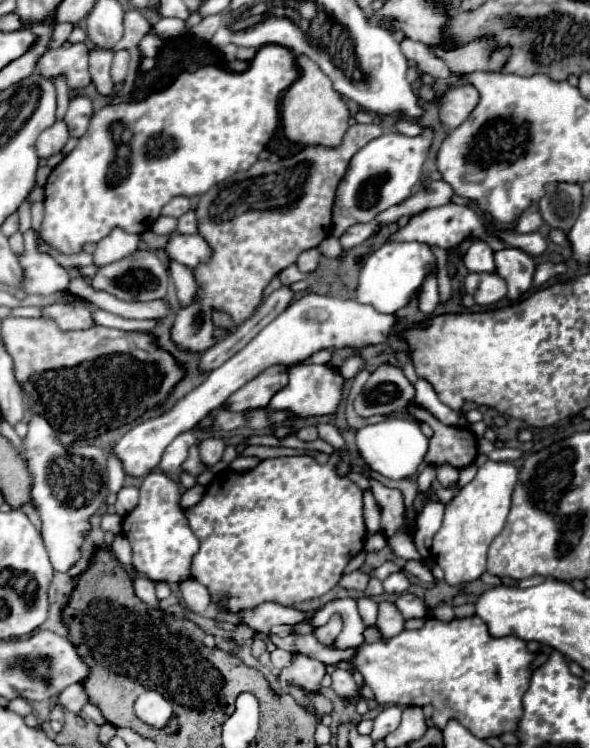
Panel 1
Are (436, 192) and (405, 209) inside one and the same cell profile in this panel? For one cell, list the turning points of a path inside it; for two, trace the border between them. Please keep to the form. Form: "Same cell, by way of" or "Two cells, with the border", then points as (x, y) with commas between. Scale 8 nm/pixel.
Same cell, by way of (421, 200)

